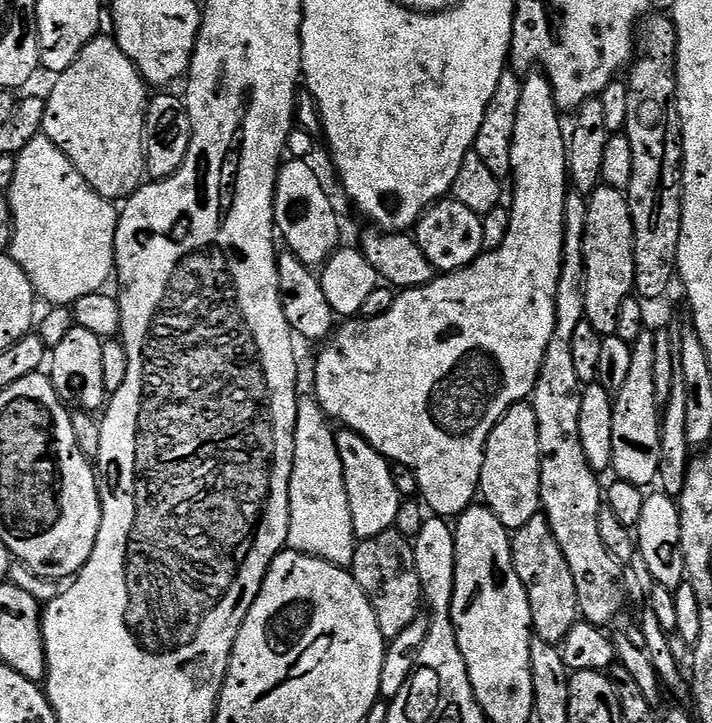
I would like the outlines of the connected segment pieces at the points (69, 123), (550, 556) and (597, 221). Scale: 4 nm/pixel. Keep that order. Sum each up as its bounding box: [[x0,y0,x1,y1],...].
[[42,34,150,202],[512,514,582,645],[584,187,636,337]]

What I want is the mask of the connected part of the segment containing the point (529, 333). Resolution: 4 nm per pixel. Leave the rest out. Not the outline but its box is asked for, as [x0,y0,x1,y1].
[314,70,570,518]

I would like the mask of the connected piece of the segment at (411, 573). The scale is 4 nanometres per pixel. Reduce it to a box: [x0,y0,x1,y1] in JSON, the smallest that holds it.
[350,530,424,642]

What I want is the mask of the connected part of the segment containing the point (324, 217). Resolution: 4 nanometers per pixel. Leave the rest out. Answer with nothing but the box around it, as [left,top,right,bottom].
[274,159,340,268]

